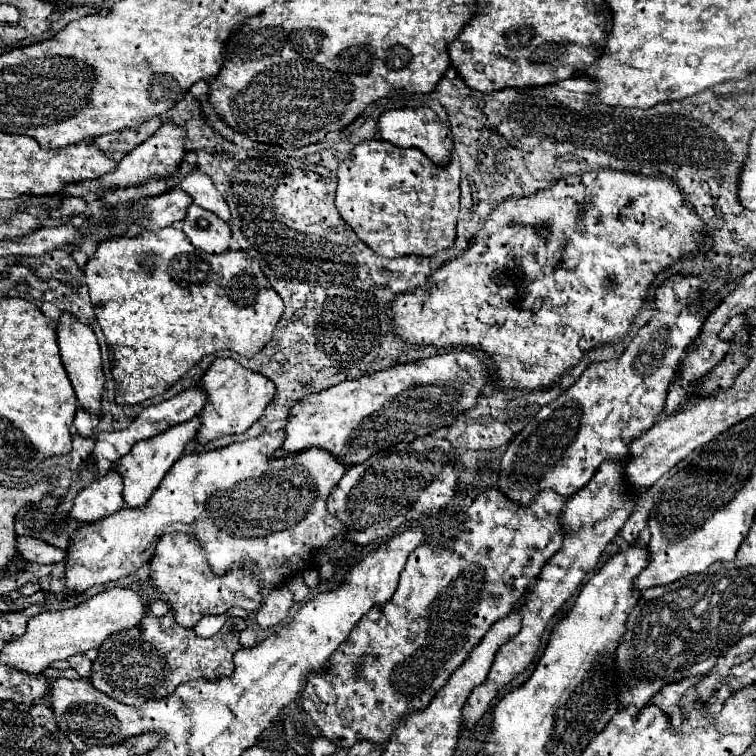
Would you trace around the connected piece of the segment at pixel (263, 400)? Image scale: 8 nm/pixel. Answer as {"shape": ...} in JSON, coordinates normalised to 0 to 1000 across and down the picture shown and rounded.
{"shape":[[[284,475],[284,480],[274,488],[269,501],[263,504],[263,512],[274,522],[274,533],[263,546],[266,565],[258,575],[258,583],[263,589],[274,589],[276,583],[298,575],[324,573],[345,552],[345,546],[361,530],[361,522],[364,522],[364,512],[353,499],[337,491],[321,488],[308,475]]]}

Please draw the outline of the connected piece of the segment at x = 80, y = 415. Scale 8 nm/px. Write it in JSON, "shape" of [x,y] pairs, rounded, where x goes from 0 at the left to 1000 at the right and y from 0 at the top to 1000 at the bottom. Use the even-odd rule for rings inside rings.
{"shape":[[[110,541],[102,544],[97,562],[99,562],[99,567],[102,567],[102,575],[107,575],[110,581],[123,578],[123,557],[120,557],[120,549],[112,546]]]}

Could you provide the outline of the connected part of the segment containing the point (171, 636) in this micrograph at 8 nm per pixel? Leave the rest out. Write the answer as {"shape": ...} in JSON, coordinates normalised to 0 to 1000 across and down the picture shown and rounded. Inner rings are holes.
{"shape":[[[200,808],[192,811],[187,827],[171,832],[171,837],[152,837],[142,843],[128,858],[131,866],[123,874],[120,903],[134,917],[142,917],[163,933],[187,935],[192,927],[218,925],[229,914],[253,898],[287,898],[292,893],[303,896],[308,890],[308,866],[319,858],[316,837],[327,824],[316,816],[306,816],[295,832],[271,845],[255,832],[242,832],[231,824],[229,811],[205,816]]]}

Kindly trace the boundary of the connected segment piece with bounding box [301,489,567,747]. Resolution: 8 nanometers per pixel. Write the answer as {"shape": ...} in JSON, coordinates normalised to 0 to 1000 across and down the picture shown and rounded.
{"shape":[[[657,647],[636,652],[618,676],[618,689],[604,713],[591,716],[589,726],[554,721],[538,739],[525,782],[509,800],[496,800],[462,840],[462,848],[440,864],[435,890],[414,890],[398,917],[401,938],[414,948],[427,975],[446,988],[467,988],[475,980],[512,983],[525,956],[541,943],[567,933],[573,919],[591,903],[597,890],[618,872],[647,829],[671,816],[697,776],[708,769],[724,739],[742,726],[745,700],[739,676],[750,657],[716,649],[700,671],[676,665]]]}

